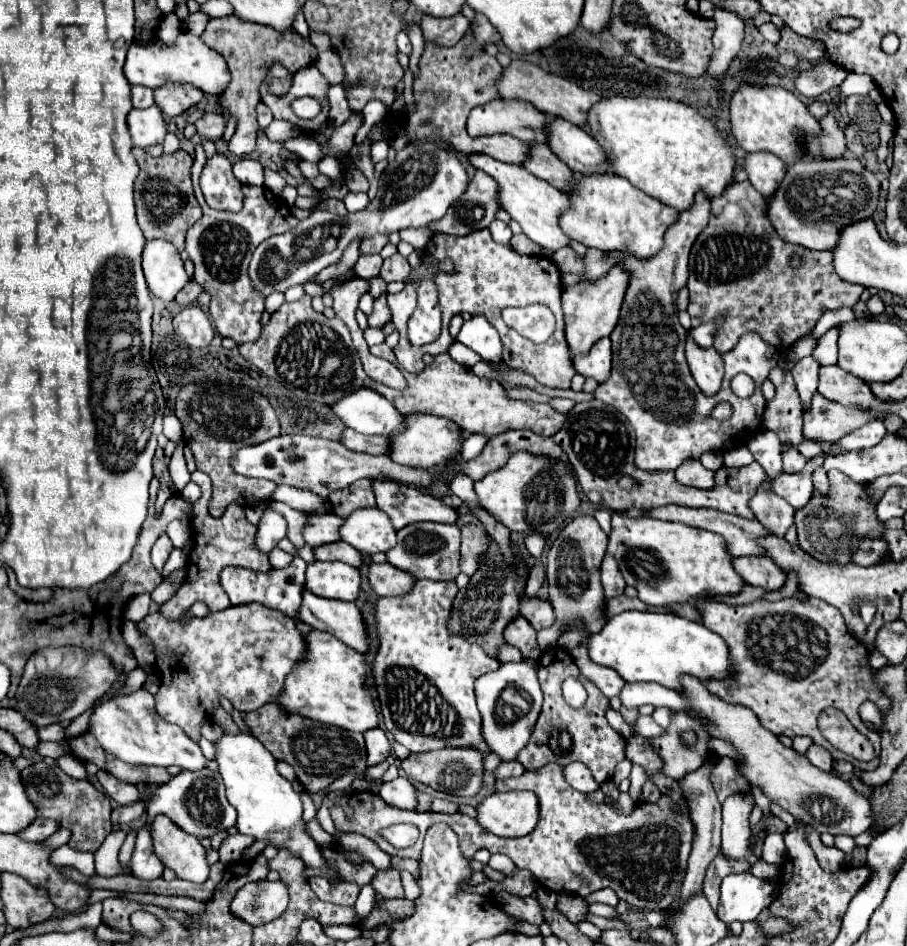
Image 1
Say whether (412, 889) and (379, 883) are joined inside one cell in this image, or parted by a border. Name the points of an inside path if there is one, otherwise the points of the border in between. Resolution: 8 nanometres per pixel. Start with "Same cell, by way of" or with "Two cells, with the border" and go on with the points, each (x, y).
Two cells, with the border (400, 872), (401, 881), (405, 892), (405, 899)

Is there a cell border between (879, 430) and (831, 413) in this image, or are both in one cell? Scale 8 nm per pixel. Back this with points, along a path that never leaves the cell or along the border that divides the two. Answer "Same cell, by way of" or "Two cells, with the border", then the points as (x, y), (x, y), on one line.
Two cells, with the border (833, 443), (836, 443), (842, 436), (852, 433), (852, 430), (857, 430), (864, 426), (864, 424), (872, 422), (872, 420), (884, 421)

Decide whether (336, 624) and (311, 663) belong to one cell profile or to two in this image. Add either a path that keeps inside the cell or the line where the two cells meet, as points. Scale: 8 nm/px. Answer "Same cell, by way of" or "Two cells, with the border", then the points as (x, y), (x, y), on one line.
Two cells, with the border (314, 629), (329, 632), (350, 648), (364, 655)

